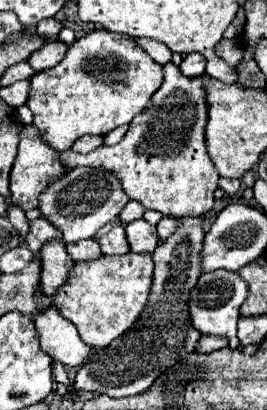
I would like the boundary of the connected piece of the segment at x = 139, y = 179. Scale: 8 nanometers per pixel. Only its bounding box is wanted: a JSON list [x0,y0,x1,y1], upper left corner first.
[60,63,220,219]

